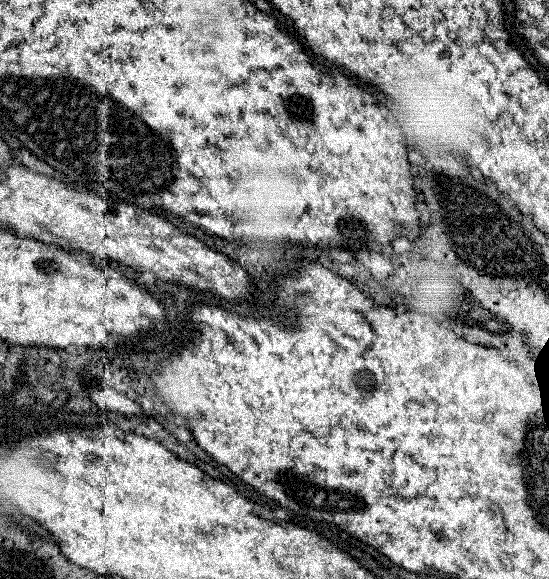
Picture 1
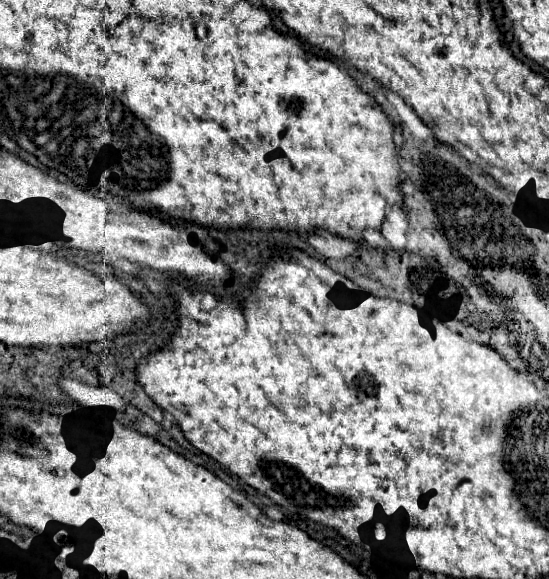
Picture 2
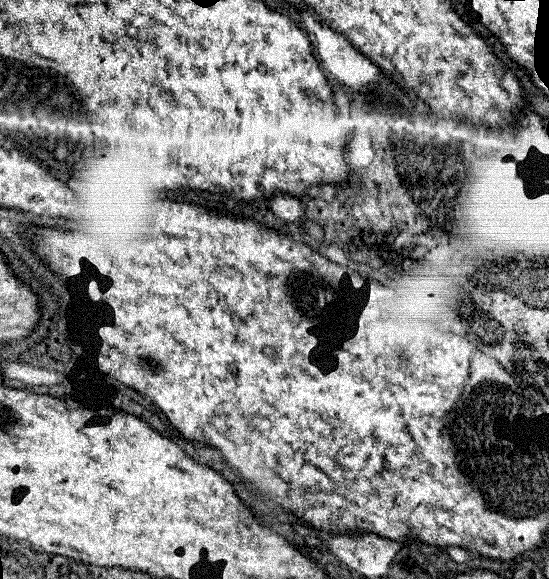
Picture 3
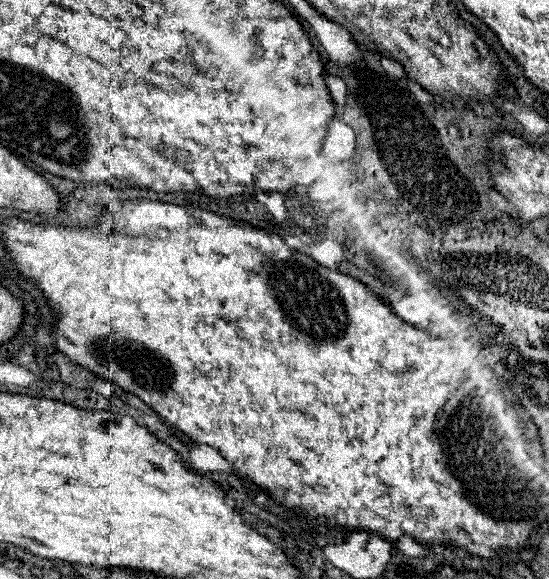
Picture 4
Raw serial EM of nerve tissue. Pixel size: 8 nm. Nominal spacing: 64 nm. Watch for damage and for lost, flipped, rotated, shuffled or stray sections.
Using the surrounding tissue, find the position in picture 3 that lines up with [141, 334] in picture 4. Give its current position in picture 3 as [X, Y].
[142, 328]

